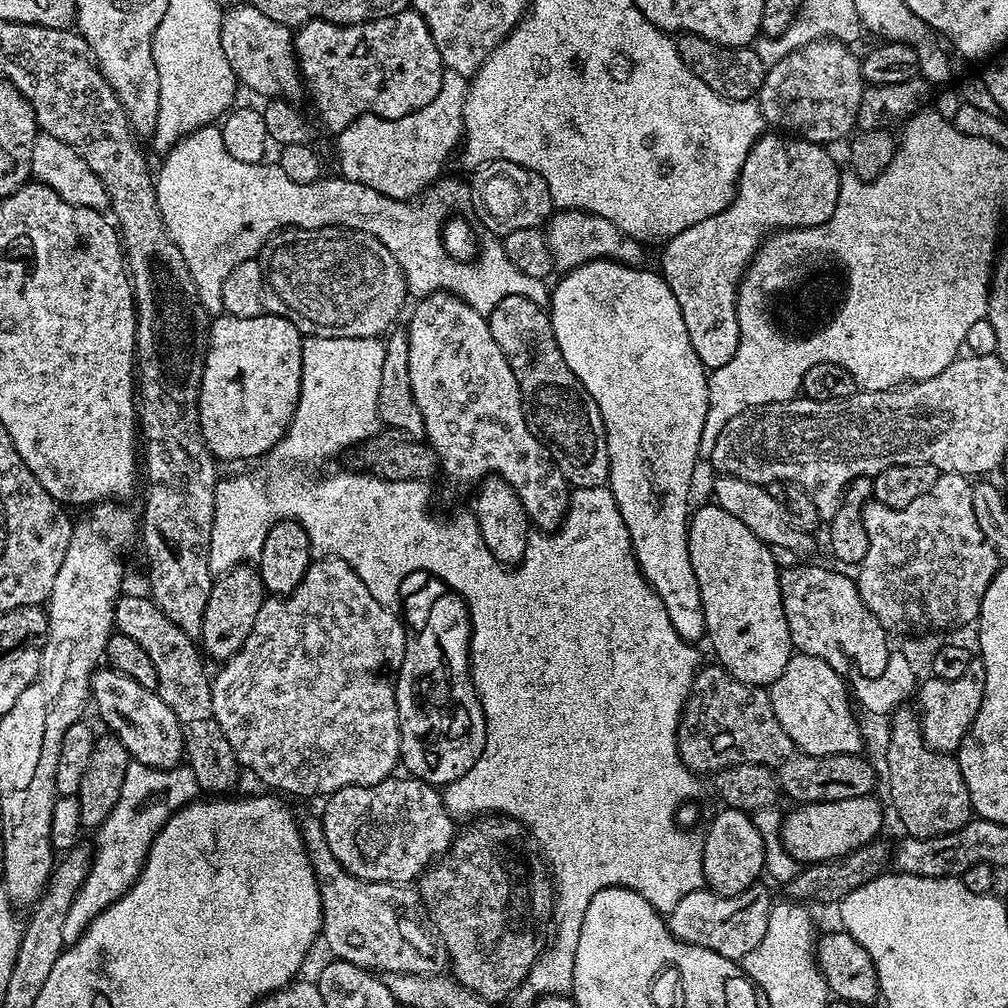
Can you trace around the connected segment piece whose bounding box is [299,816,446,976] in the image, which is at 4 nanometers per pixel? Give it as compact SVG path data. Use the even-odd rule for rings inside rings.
M308 816L299 821L300 837L304 843L304 853L308 856L310 866L314 870L314 878L318 882L318 894L322 906L322 940L328 943L331 955L338 960L345 960L359 968L367 968L373 974L400 972L406 976L430 976L437 971L440 963L445 963L446 953L438 946L433 929L426 923L422 911L420 894L415 887L398 884L383 884L359 880L350 874L334 858L330 846L326 842L324 825L319 819Z

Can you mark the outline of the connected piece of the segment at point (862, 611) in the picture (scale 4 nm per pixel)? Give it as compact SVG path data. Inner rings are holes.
M800 562L794 568L781 571L780 597L792 647L796 652L822 658L835 669L852 660L855 671L862 676L877 676L886 670L890 651L889 633L862 602L857 581L853 577L851 580L820 564Z

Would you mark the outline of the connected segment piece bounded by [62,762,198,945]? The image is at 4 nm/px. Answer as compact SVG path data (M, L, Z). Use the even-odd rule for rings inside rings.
M129 763L126 778L122 782L122 794L114 810L95 833L92 866L88 871L82 890L74 898L62 925L65 945L74 943L90 926L90 922L106 906L110 906L139 878L148 859L152 840L160 833L162 826L175 812L197 799L198 789L194 774L186 766L175 768L151 768L145 764Z

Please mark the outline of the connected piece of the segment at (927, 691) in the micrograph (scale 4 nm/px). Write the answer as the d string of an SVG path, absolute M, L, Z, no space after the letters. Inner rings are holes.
M979 658L973 660L966 666L966 671L954 682L928 678L928 681L921 683L918 688L920 696L920 729L924 740L934 752L955 753L960 747L962 738L971 730L974 718L982 706L982 694L986 690L986 670L984 663Z

